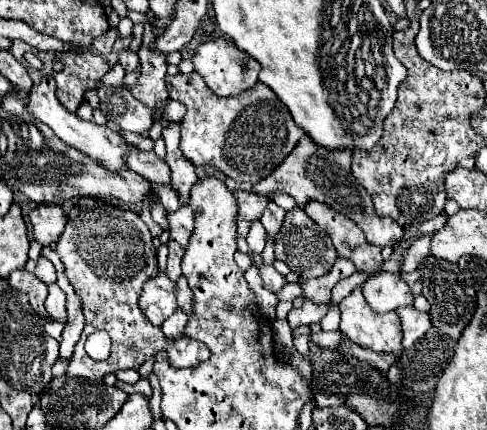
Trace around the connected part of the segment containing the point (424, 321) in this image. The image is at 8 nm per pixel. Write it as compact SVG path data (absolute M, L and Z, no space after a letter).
M398 307L396 313L402 321L402 347L408 349L430 329L430 315L414 307Z

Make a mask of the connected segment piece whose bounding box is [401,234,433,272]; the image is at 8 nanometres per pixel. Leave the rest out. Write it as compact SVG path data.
M425 235L412 243L404 256L401 272L415 271L422 260L429 255L432 235Z

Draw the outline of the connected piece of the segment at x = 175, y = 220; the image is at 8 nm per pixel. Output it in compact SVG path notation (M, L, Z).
M182 205L178 211L168 213L170 217L170 239L180 243L182 247L188 245L188 239L194 229L194 211L190 205Z

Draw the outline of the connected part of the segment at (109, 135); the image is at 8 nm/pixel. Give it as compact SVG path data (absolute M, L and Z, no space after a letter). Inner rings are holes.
M46 75L42 79L40 85L34 85L34 89L30 91L30 113L40 119L42 123L46 123L66 145L86 153L88 157L92 157L94 161L98 161L102 167L106 167L108 171L120 171L120 169L128 169L128 163L124 161L126 155L130 155L132 151L136 151L138 147L124 141L116 131L112 131L110 127L104 125L96 125L90 121L82 121L80 117L68 113L58 101L56 101L56 83L52 75Z

